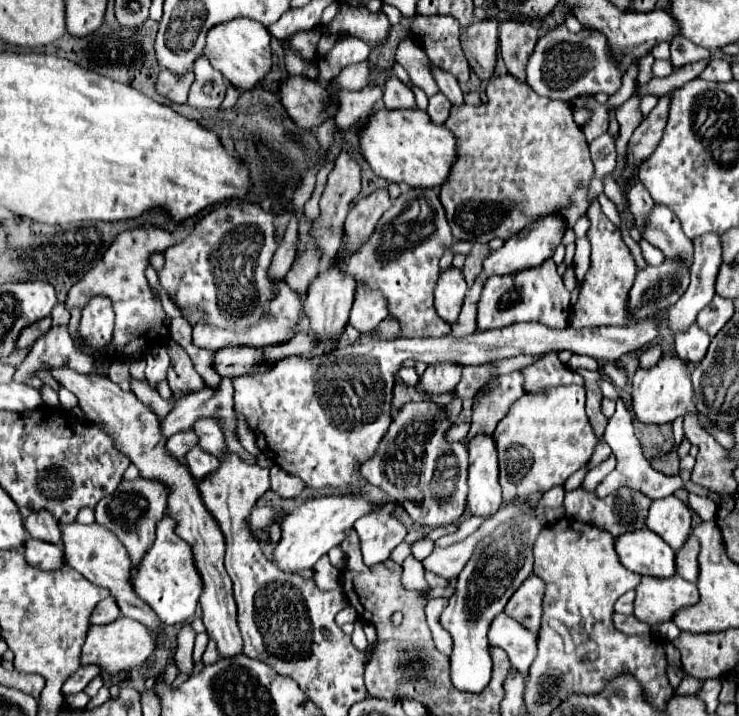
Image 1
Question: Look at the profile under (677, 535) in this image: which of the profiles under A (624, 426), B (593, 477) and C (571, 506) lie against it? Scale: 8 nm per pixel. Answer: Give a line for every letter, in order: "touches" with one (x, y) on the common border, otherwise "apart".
A: touches (662, 498)
B: apart
C: touches (647, 513)

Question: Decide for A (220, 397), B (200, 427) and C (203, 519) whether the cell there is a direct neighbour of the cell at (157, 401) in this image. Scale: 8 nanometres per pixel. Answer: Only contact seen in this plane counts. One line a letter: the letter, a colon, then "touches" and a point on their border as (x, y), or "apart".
A: touches (168, 409)
B: apart
C: touches (144, 404)

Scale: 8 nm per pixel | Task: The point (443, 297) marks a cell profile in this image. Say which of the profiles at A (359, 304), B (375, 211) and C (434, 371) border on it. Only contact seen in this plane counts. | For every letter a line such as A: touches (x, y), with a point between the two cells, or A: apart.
A: apart
B: apart
C: apart

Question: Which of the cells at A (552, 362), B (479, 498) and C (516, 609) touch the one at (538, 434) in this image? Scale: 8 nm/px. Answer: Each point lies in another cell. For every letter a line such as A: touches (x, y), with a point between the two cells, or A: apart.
A: touches (554, 385)
B: touches (498, 466)
C: apart

